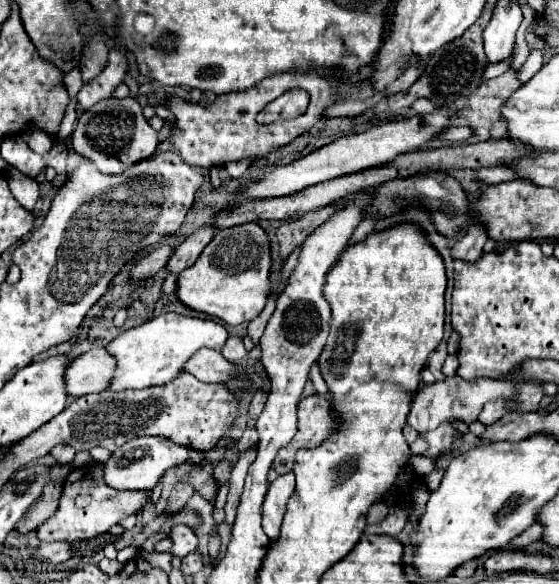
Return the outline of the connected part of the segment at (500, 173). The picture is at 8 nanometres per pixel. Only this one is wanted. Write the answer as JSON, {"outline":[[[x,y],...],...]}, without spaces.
{"outline":[[[501,166],[494,168],[480,168],[477,170],[475,179],[483,184],[493,185],[509,179],[517,179],[515,171],[509,167]]]}

